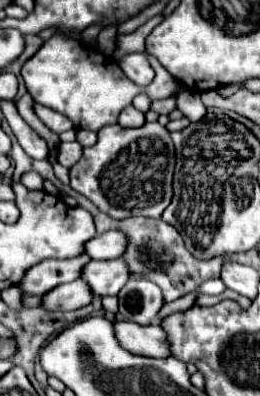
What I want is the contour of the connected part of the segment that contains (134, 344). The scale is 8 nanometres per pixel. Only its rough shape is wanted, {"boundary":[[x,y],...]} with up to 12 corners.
{"boundary":[[115,320],[117,342],[139,356],[165,358],[169,344],[157,324]]}

